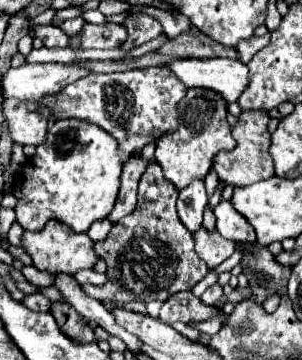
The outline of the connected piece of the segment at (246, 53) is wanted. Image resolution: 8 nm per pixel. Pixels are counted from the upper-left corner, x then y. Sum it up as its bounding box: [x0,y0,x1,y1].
[235,33,269,63]

